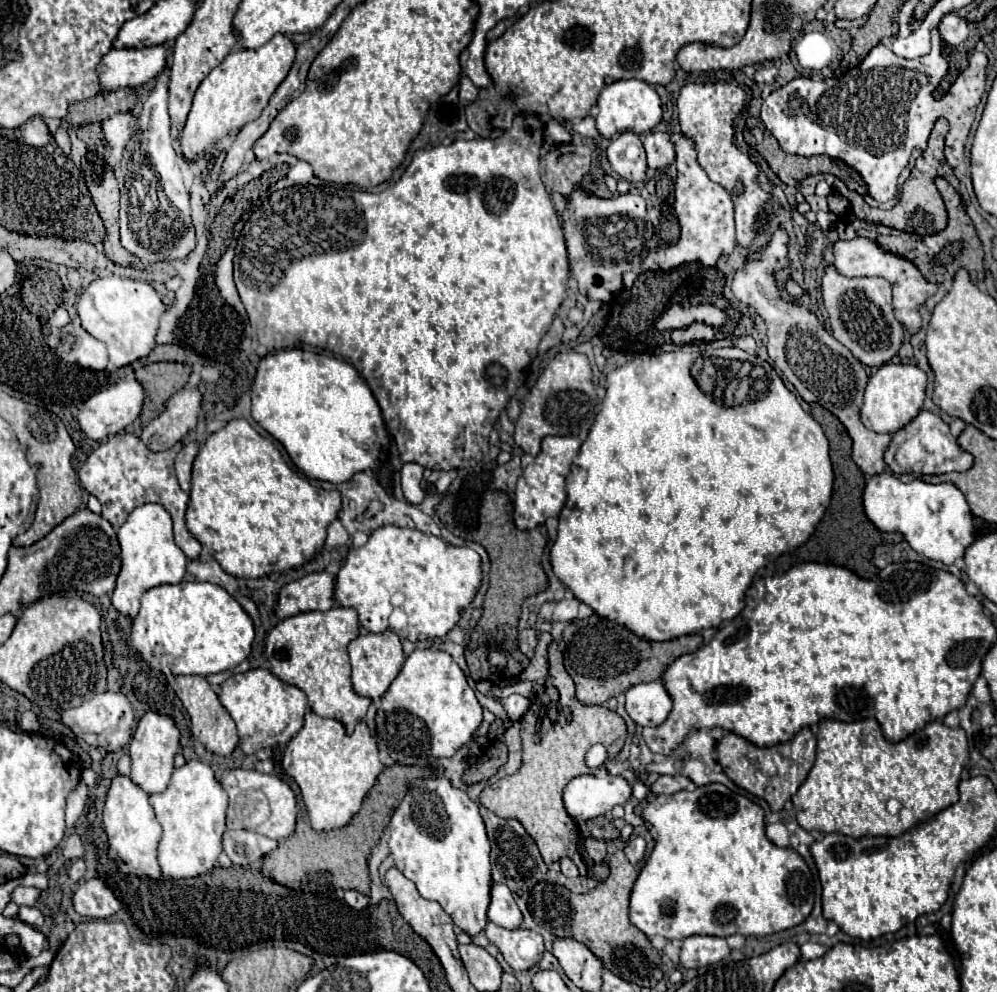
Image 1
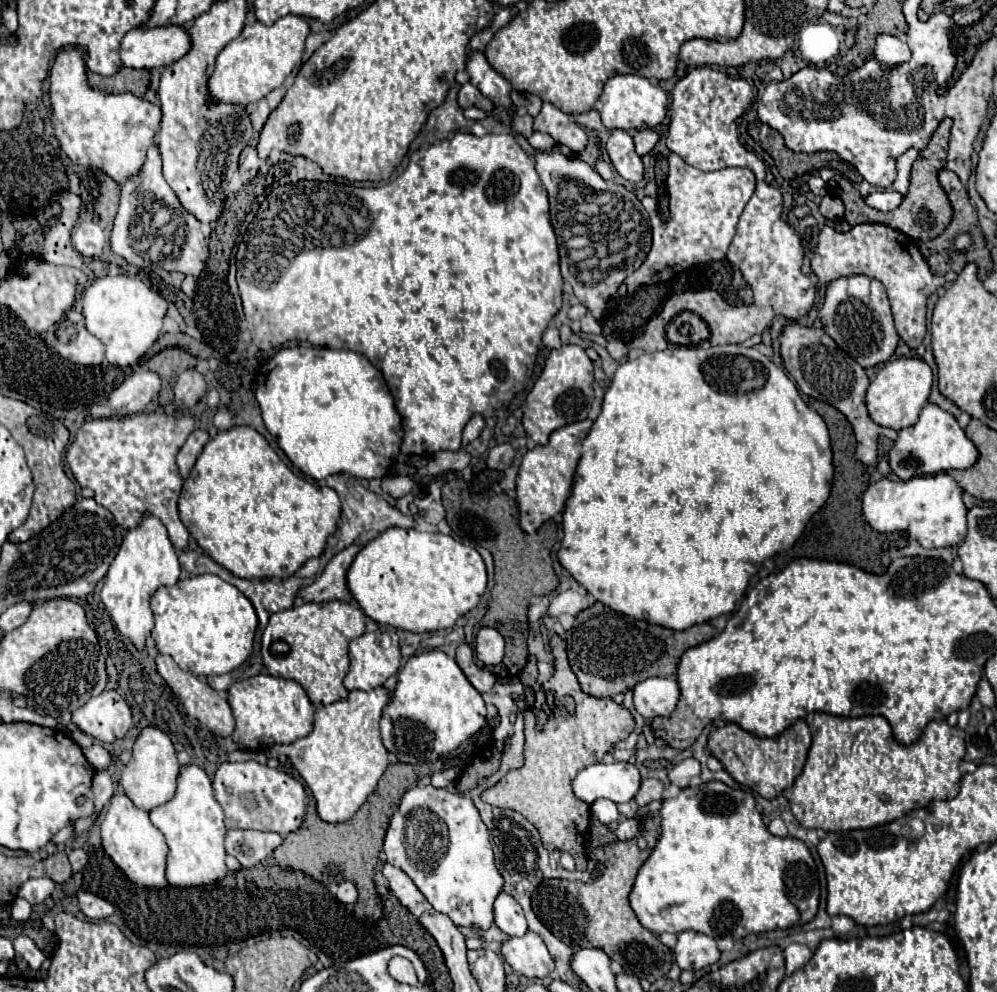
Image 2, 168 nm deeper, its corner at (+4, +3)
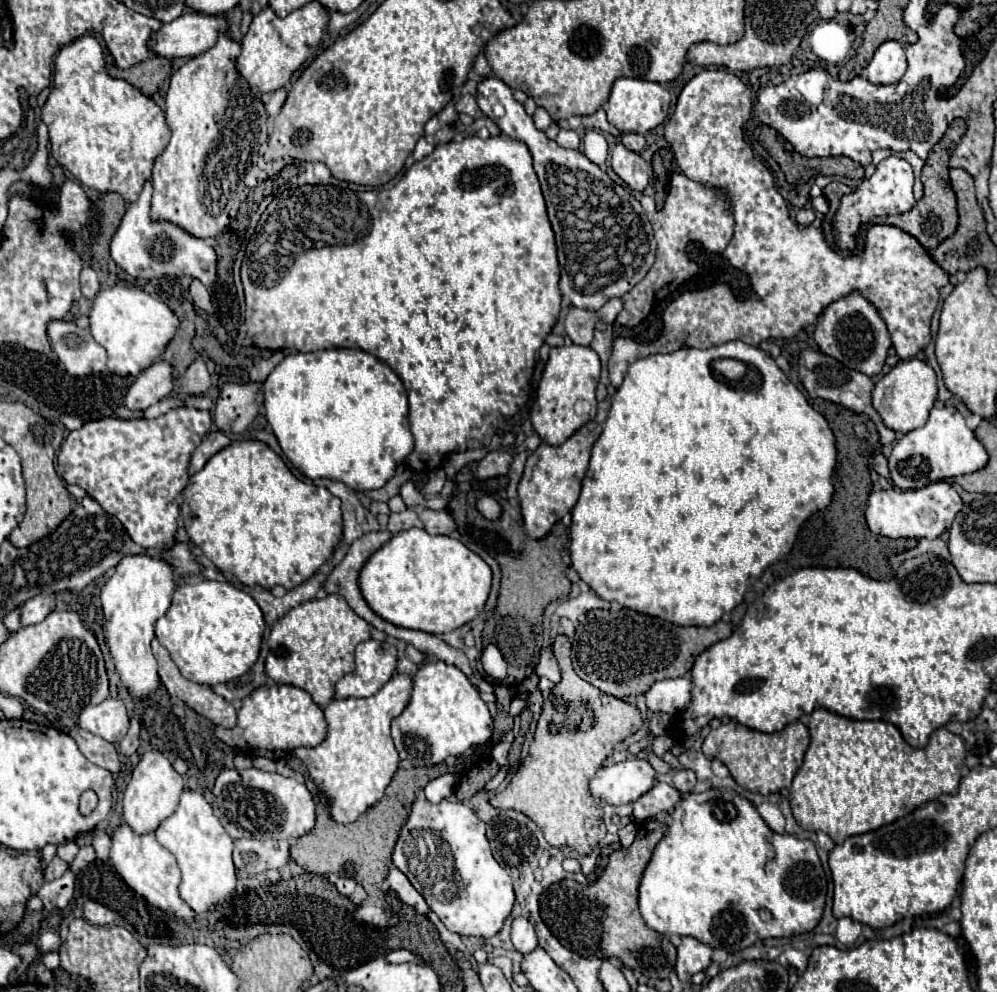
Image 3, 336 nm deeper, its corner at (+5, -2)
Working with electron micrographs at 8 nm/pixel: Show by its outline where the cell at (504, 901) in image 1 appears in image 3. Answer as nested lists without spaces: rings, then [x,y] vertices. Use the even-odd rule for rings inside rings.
[[[520,917],[520,919],[514,919],[512,923],[512,943],[516,947],[516,951],[520,951],[522,955],[528,955],[532,953],[532,949],[538,947],[538,937],[536,937],[536,931],[534,931],[534,925]]]

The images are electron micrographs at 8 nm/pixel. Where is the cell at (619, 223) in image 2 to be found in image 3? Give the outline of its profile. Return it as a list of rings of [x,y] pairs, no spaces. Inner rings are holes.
[[[488,77],[480,81],[476,99],[484,115],[488,115],[504,135],[526,143],[534,157],[534,169],[540,179],[548,217],[556,235],[562,295],[568,297],[574,307],[596,311],[608,299],[622,297],[640,283],[652,267],[656,253],[654,233],[640,201],[622,185],[614,183],[608,173],[594,165],[582,151],[564,149],[554,139],[548,139],[544,131],[538,131],[522,103],[512,97],[510,87],[500,79]],[[496,103],[504,105],[502,117],[492,113]]]

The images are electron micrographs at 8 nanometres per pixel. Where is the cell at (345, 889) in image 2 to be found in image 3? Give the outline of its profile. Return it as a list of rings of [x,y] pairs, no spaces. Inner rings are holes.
[[[338,877],[338,879],[336,879],[336,887],[338,887],[338,891],[340,891],[342,895],[352,897],[352,893],[354,893],[354,889],[356,889],[356,881],[350,879],[350,877]]]

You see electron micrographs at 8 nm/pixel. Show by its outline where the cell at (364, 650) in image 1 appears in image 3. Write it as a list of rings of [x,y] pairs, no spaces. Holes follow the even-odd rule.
[[[364,641],[356,647],[356,669],[336,683],[336,699],[372,697],[394,675],[396,647],[386,641]]]

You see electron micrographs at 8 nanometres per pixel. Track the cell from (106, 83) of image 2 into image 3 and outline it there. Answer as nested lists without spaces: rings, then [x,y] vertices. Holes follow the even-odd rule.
[[[152,57],[140,65],[134,65],[132,69],[118,69],[116,65],[108,65],[108,73],[112,77],[126,79],[144,95],[154,95],[156,89],[164,83],[164,79],[172,73],[172,59]]]

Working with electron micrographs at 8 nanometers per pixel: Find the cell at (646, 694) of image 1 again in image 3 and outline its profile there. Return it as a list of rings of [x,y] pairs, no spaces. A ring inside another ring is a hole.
[[[678,677],[672,681],[656,681],[646,693],[646,705],[652,711],[664,711],[670,715],[682,713],[690,705],[692,681],[690,677]]]

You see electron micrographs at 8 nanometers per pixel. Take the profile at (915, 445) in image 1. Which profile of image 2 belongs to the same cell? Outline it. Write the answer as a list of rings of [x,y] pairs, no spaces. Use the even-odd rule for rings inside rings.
[[[925,404],[917,424],[899,430],[899,438],[889,452],[889,466],[901,478],[909,480],[913,476],[927,476],[937,472],[947,472],[953,468],[971,468],[979,458],[975,444],[959,428],[957,420],[941,410],[937,404]]]

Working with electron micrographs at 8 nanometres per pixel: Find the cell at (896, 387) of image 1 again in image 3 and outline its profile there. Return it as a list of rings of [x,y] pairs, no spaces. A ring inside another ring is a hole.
[[[922,359],[900,361],[890,373],[886,373],[874,387],[872,405],[882,415],[884,423],[896,433],[908,433],[922,427],[928,421],[928,413],[938,397],[938,383],[934,369]]]

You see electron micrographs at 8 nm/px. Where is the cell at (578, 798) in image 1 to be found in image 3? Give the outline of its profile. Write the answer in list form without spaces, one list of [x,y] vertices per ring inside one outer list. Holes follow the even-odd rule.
[[[626,759],[610,767],[602,767],[590,781],[590,791],[596,799],[612,805],[634,803],[656,783],[656,771],[648,759]]]

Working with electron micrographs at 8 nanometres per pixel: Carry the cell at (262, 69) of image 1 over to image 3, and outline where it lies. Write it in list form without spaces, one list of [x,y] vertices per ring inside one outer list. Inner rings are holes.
[[[312,1],[312,5],[304,5],[304,9],[296,9],[286,17],[276,17],[270,7],[264,7],[254,15],[250,31],[240,43],[242,51],[238,57],[238,71],[250,87],[258,87],[262,93],[276,91],[290,81],[292,73],[298,71],[304,61],[316,55],[326,27],[328,9],[318,1]]]

